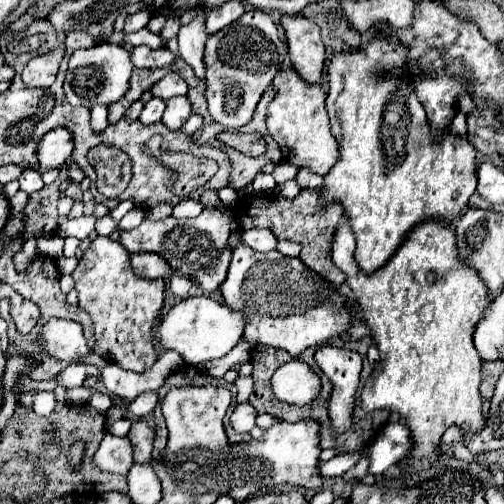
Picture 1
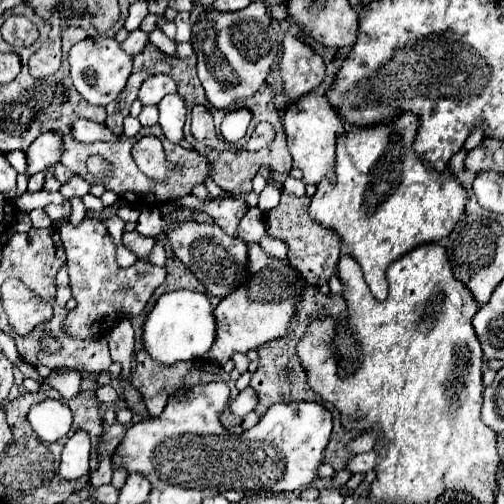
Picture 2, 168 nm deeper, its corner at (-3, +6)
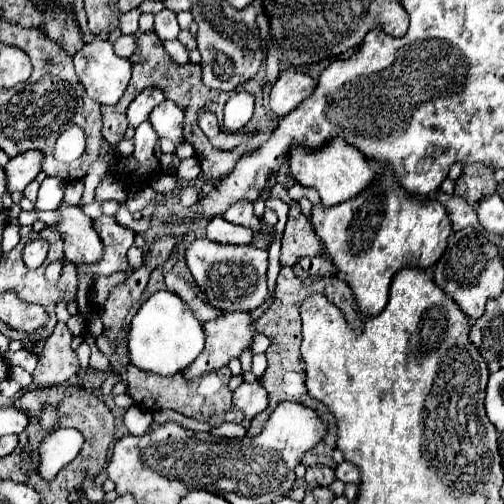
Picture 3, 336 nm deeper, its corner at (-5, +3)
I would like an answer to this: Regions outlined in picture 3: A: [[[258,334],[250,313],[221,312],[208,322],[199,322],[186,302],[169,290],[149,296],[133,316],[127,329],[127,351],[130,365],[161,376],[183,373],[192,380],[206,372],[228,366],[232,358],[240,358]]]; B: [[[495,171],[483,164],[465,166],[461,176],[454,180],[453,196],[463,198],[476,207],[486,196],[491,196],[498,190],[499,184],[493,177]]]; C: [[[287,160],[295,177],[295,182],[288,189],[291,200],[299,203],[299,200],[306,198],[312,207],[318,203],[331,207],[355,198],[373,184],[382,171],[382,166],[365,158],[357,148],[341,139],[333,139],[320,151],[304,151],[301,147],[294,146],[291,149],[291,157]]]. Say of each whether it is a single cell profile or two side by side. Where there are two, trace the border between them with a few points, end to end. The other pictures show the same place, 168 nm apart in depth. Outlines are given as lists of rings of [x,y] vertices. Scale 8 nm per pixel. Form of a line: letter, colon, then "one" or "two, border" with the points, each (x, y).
A: two, border (203, 323), (203, 347), (196, 358), (181, 371)
B: one
C: two, border (295, 181), (312, 187), (318, 194), (320, 202)

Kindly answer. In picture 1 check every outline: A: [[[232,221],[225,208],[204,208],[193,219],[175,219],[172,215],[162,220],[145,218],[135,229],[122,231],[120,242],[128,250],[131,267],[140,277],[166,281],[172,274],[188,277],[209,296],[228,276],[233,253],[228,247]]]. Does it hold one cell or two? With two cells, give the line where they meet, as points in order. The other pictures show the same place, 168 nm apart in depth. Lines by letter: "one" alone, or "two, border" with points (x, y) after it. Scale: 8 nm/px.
A: two, border (129, 253), (147, 251), (159, 254), (166, 261), (172, 273)

